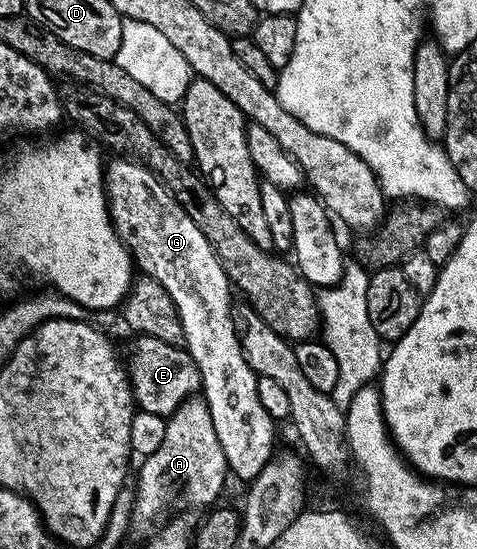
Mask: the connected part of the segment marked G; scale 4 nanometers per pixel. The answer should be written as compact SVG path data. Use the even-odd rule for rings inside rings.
M118 159L115 165L107 164L104 169L104 180L106 183L106 198L107 205L110 211L110 217L113 220L113 225L117 235L125 243L126 247L130 250L131 257L134 259L135 266L139 269L141 274L150 278L156 279L168 295L171 295L172 301L176 304L176 309L180 313L180 321L183 324L185 335L185 350L192 355L192 359L196 363L196 367L200 371L202 376L202 387L200 390L201 396L205 397L206 402L210 404L210 414L212 415L212 423L216 427L216 435L220 438L220 447L224 447L224 459L226 460L227 470L231 474L234 473L239 477L243 483L249 483L254 480L254 477L260 475L262 468L266 466L270 460L275 456L276 448L274 449L274 429L276 429L276 423L268 415L268 411L264 411L264 407L260 407L260 395L256 395L256 383L259 376L252 371L252 367L248 363L248 359L244 355L242 350L241 334L238 328L236 317L232 315L232 295L234 296L234 289L227 277L227 273L223 269L223 265L219 261L219 257L212 249L212 245L208 243L208 239L205 238L200 232L200 227L196 223L192 222L188 213L184 211L183 205L179 203L177 199L162 185L162 181L159 180L154 173L151 173L149 169L144 165L138 164L133 159Z

